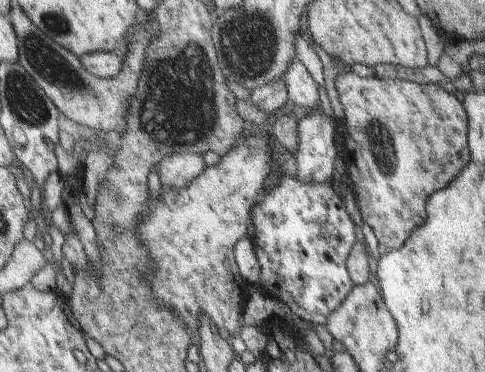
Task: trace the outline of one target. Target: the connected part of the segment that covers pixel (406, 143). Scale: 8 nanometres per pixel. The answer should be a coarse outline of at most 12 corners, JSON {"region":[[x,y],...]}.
{"region":[[335,80],[347,184],[388,250],[468,163],[439,83]]}

